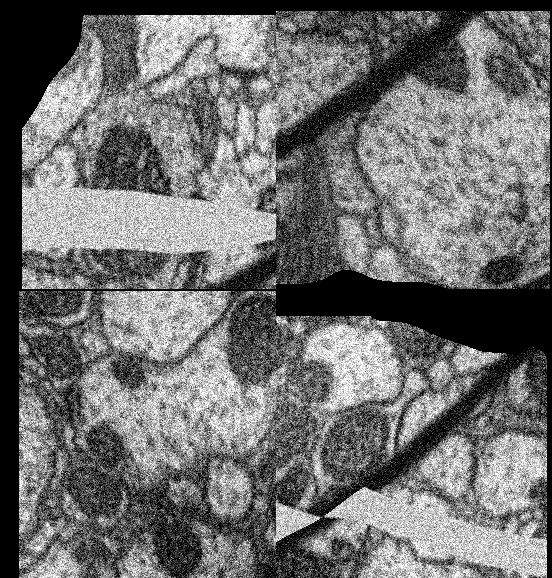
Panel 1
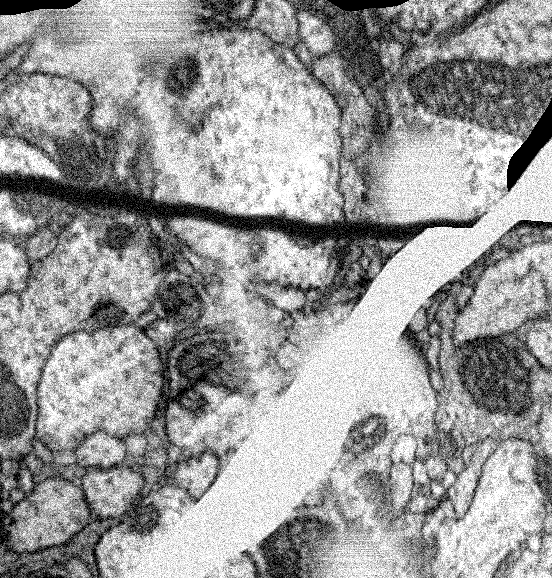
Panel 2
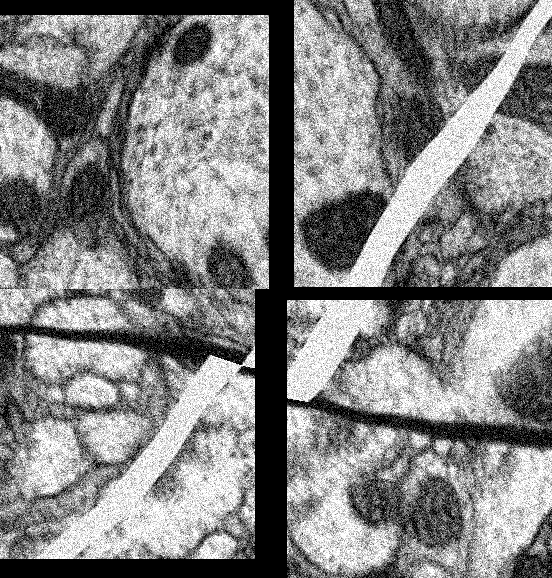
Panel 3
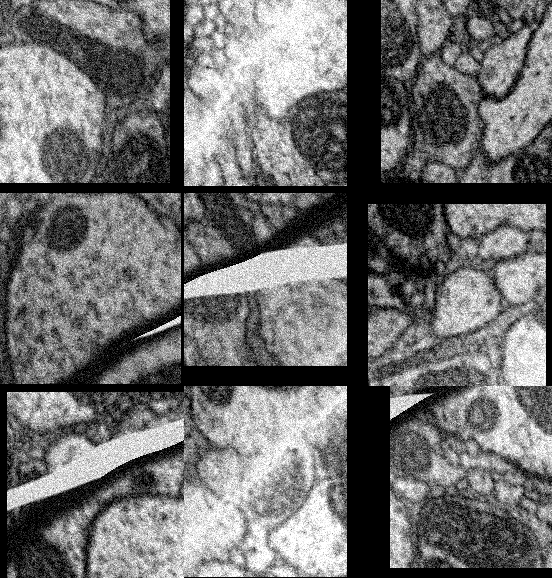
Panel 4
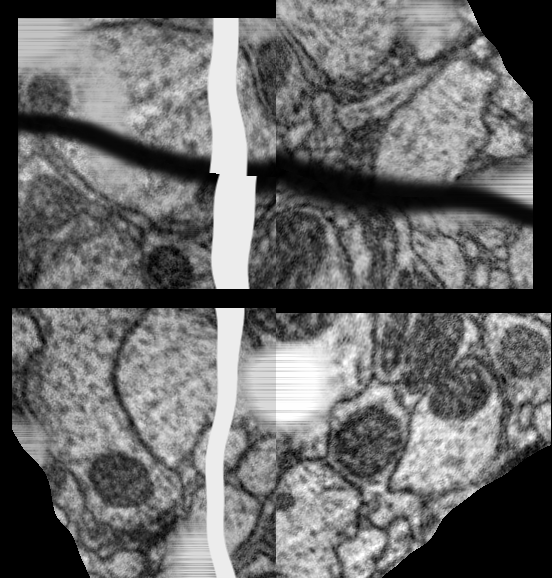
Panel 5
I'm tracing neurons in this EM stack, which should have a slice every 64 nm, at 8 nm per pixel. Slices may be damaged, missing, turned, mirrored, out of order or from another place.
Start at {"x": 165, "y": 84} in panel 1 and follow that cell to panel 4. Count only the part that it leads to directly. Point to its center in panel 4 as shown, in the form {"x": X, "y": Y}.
{"x": 503, "y": 61}

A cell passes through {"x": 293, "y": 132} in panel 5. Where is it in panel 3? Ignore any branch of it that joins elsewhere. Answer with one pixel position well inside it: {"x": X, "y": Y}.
{"x": 428, "y": 232}

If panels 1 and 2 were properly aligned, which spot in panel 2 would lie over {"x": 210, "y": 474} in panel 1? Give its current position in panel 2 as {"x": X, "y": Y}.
{"x": 17, "y": 271}

